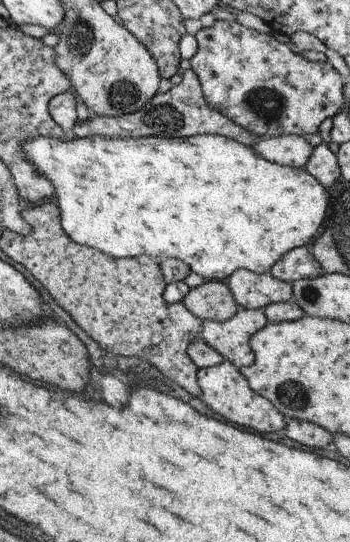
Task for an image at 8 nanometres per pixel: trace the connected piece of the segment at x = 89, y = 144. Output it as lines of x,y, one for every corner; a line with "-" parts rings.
202,134
187,138
161,138
148,136
145,138
107,138
106,136
88,136
74,138
69,135
66,141
56,138
38,136
28,138
23,144
23,150
34,162
36,172
44,174
55,187
57,204
61,213
61,224
72,241
80,245
90,246
100,250
113,258
136,258
149,255
160,261
176,257
190,266
192,272
200,274
205,280
227,279
237,269
246,268
257,274
271,271
271,267
291,249
305,246
318,233
326,209
328,209
329,194
326,189
306,168
283,166
270,163
260,157
252,146
246,147
239,141
226,136

